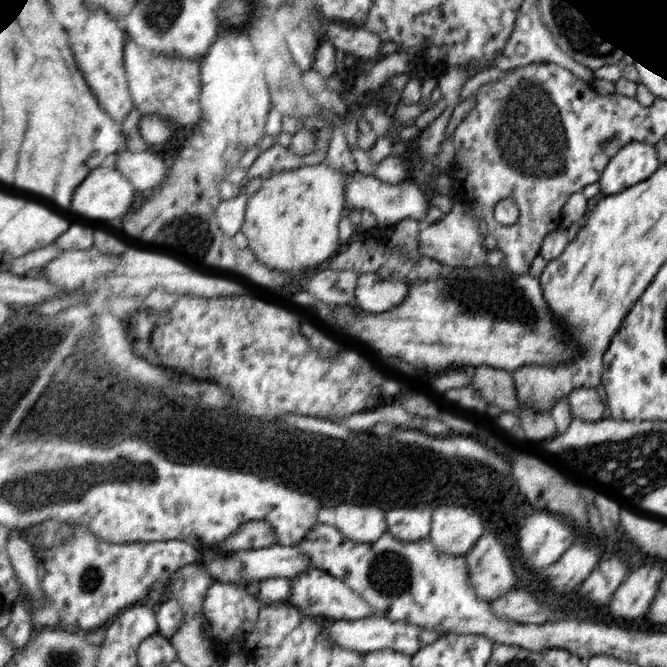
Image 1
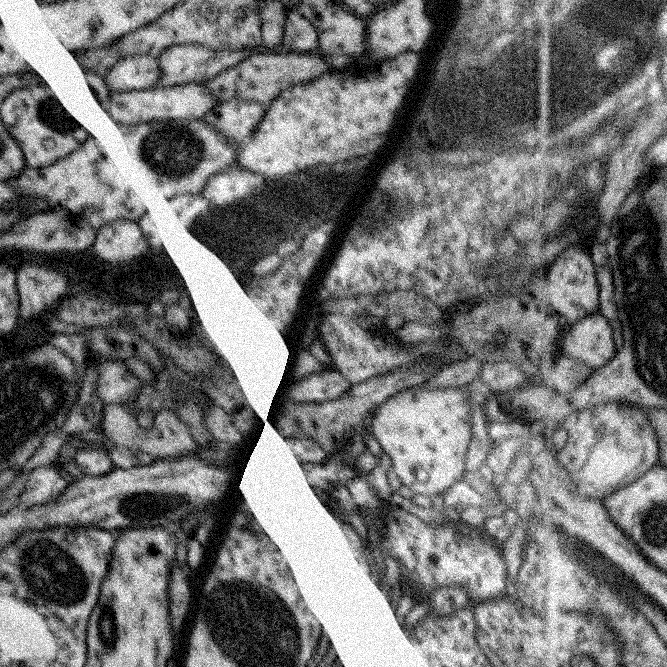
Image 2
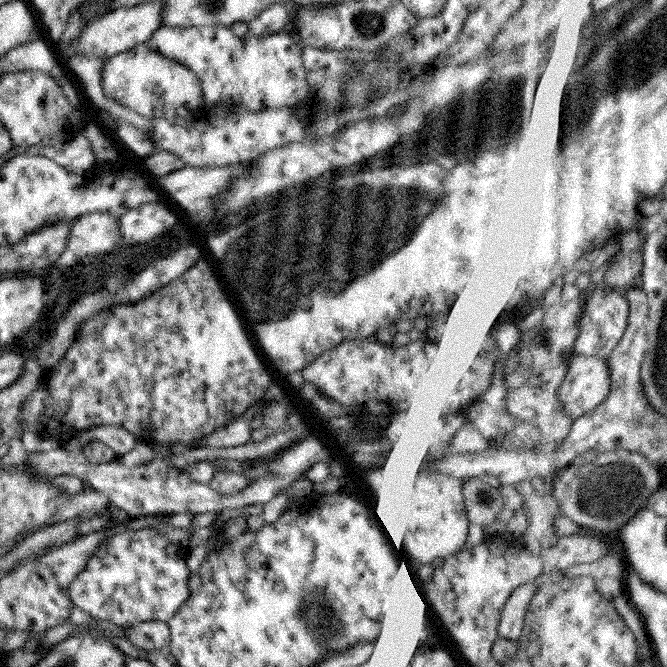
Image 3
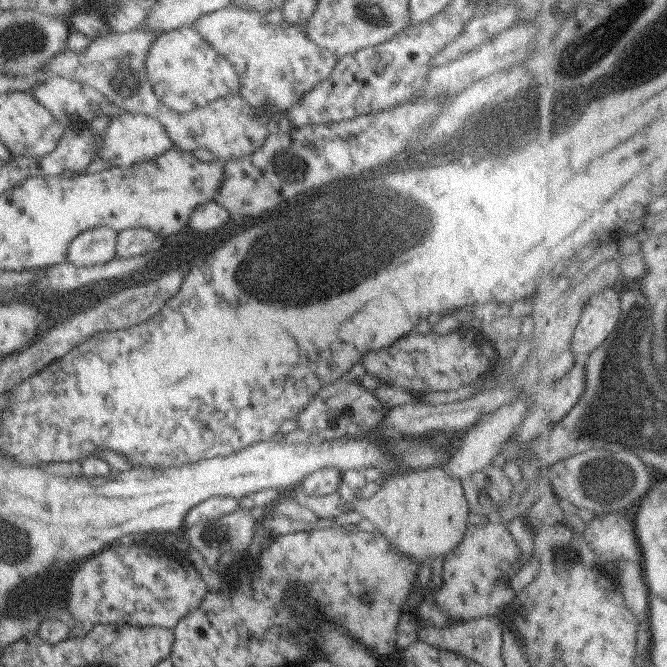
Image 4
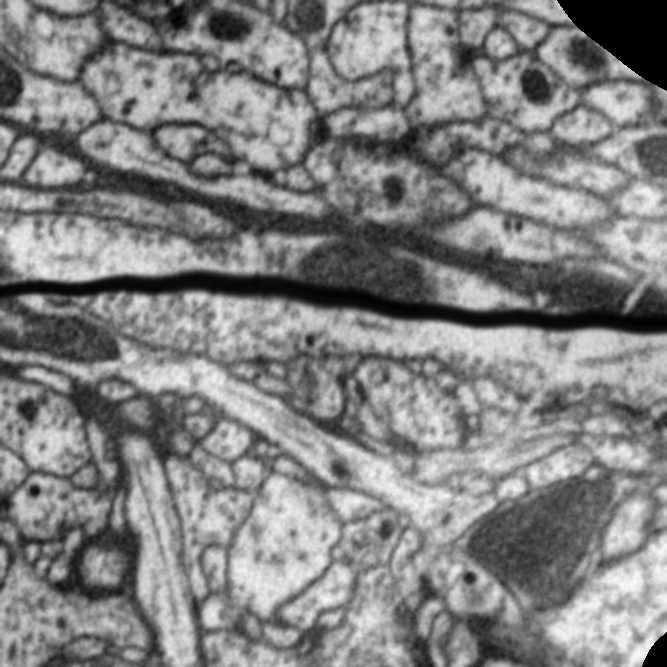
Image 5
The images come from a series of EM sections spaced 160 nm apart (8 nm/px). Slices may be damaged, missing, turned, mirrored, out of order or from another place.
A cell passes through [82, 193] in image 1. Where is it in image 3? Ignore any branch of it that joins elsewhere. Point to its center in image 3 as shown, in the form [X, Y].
[586, 385]

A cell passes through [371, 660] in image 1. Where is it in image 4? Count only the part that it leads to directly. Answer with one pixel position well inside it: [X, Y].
[186, 73]

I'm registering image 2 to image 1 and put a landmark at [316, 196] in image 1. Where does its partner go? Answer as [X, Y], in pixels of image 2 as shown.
[426, 441]

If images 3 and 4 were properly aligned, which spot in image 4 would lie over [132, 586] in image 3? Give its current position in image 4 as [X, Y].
[144, 596]

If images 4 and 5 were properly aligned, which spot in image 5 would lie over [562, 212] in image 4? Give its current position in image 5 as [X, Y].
[591, 344]

